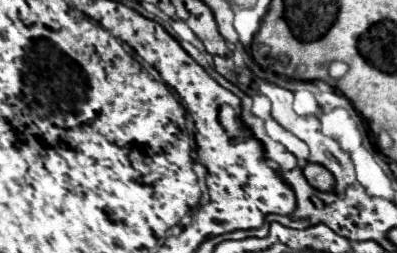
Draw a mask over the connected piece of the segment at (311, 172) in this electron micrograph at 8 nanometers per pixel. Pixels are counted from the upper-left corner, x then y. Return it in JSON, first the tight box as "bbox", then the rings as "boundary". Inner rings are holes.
{"bbox":[301,163,335,191],"boundary":[[[307,163],[301,171],[303,171],[303,175],[305,175],[305,179],[309,181],[311,187],[315,187],[319,191],[333,191],[335,179],[325,167],[321,167],[317,163]]]}

